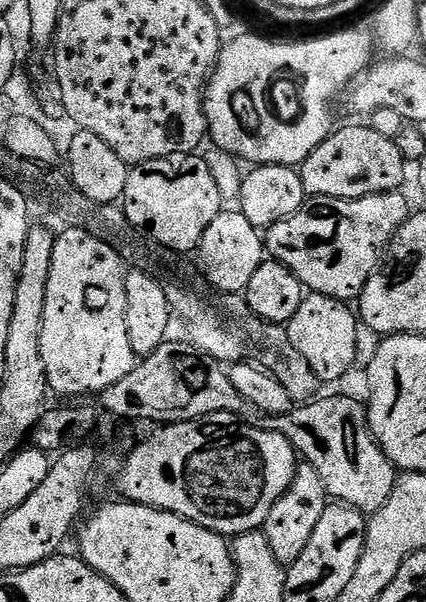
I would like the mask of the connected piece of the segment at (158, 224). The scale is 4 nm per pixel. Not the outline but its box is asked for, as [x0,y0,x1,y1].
[121,153,225,256]

